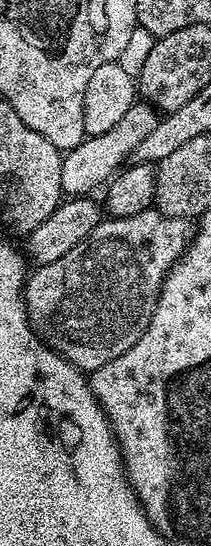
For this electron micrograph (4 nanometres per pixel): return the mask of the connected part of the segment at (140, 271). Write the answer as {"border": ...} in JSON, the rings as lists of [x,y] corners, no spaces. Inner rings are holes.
{"border":[[[156,209],[135,213],[130,219],[102,218],[93,232],[71,253],[63,253],[59,261],[36,268],[25,285],[25,312],[29,325],[41,336],[52,351],[59,353],[69,363],[74,363],[82,373],[92,373],[107,361],[115,361],[119,353],[127,353],[131,345],[143,337],[153,316],[157,298],[165,275],[185,254],[191,238],[190,220],[169,219]]]}

